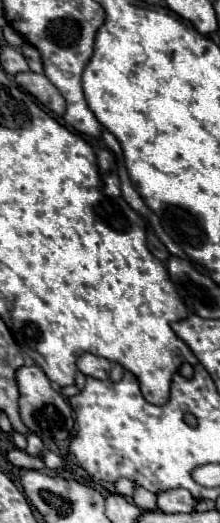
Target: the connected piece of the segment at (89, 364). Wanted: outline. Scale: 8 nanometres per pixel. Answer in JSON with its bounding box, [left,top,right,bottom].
[77,354,111,380]

